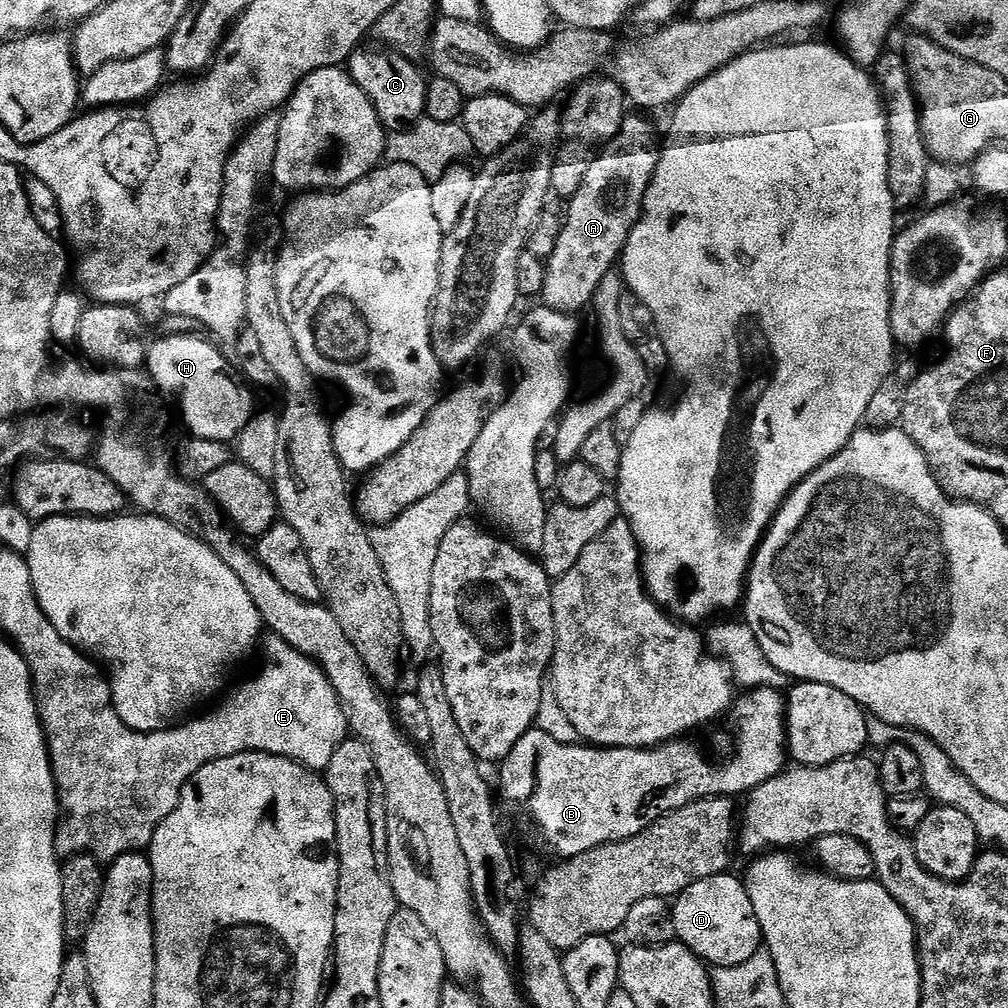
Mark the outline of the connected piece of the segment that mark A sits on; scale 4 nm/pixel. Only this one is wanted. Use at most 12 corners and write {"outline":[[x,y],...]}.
{"outline":[[628,114],[567,201],[543,307],[580,314],[617,267],[660,161]]}

